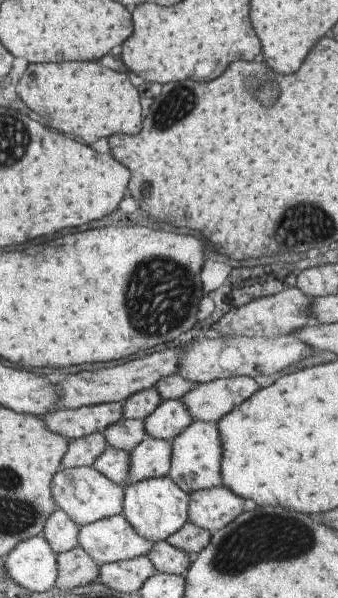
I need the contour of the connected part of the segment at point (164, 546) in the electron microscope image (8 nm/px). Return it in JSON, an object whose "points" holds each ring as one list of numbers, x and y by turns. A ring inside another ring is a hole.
{"points":[[166,541,155,543,154,549,147,556,158,573,168,573,185,577,192,564,191,560,189,560,189,553,174,548]]}

